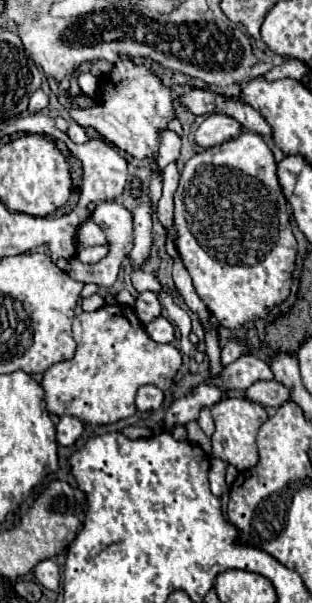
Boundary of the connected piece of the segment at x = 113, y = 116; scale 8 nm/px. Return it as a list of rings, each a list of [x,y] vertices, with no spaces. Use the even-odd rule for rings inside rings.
[[[119,60],[111,74],[107,74],[107,84],[103,86],[101,98],[93,108],[73,108],[53,78],[48,77],[48,83],[58,101],[67,108],[71,120],[83,128],[95,128],[107,142],[139,160],[153,158],[159,148],[159,130],[167,128],[169,118],[175,116],[169,88],[165,88],[149,68],[135,66],[131,60]]]

